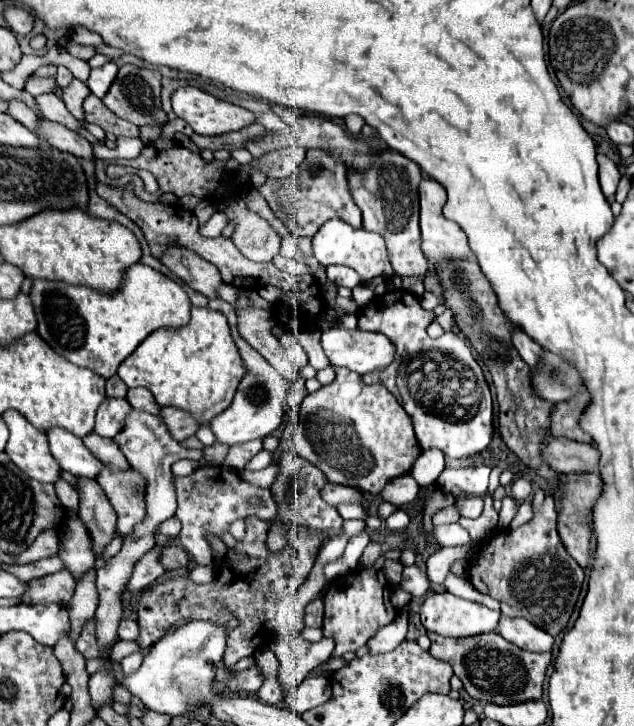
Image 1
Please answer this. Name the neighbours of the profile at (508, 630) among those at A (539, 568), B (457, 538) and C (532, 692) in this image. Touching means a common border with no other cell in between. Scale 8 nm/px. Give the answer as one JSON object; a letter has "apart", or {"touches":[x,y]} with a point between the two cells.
{"A":{"touches":[530,623]},"B":"apart","C":{"touches":[520,647]}}

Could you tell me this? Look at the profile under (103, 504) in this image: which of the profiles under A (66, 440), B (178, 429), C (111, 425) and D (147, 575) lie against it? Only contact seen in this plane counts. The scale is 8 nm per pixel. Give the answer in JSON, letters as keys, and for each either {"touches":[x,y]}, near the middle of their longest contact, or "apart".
{"A":{"touches":[86,477]},"B":"apart","C":"apart","D":"apart"}

